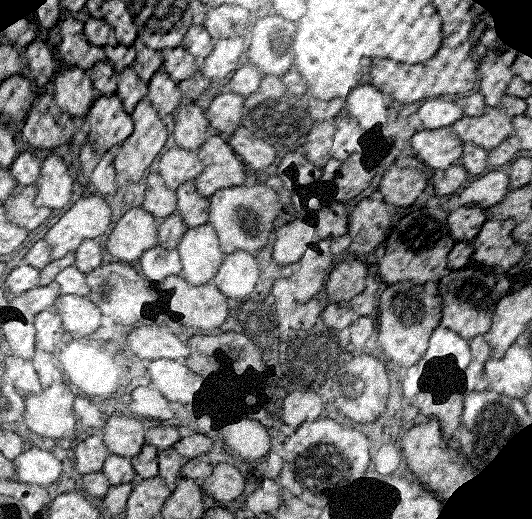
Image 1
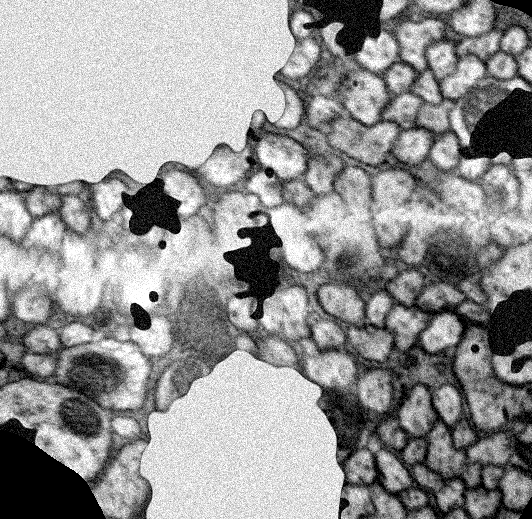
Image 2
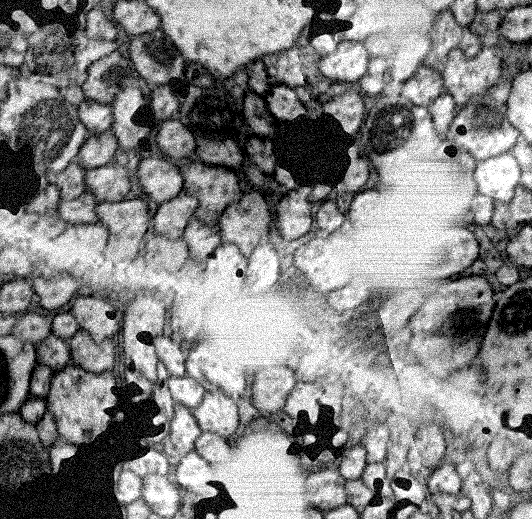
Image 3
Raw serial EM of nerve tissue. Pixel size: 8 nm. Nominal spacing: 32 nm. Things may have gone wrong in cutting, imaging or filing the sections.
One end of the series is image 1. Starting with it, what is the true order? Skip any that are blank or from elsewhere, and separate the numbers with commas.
1, 2, 3

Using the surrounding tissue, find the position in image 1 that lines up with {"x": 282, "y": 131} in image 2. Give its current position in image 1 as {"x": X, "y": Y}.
{"x": 110, "y": 227}

